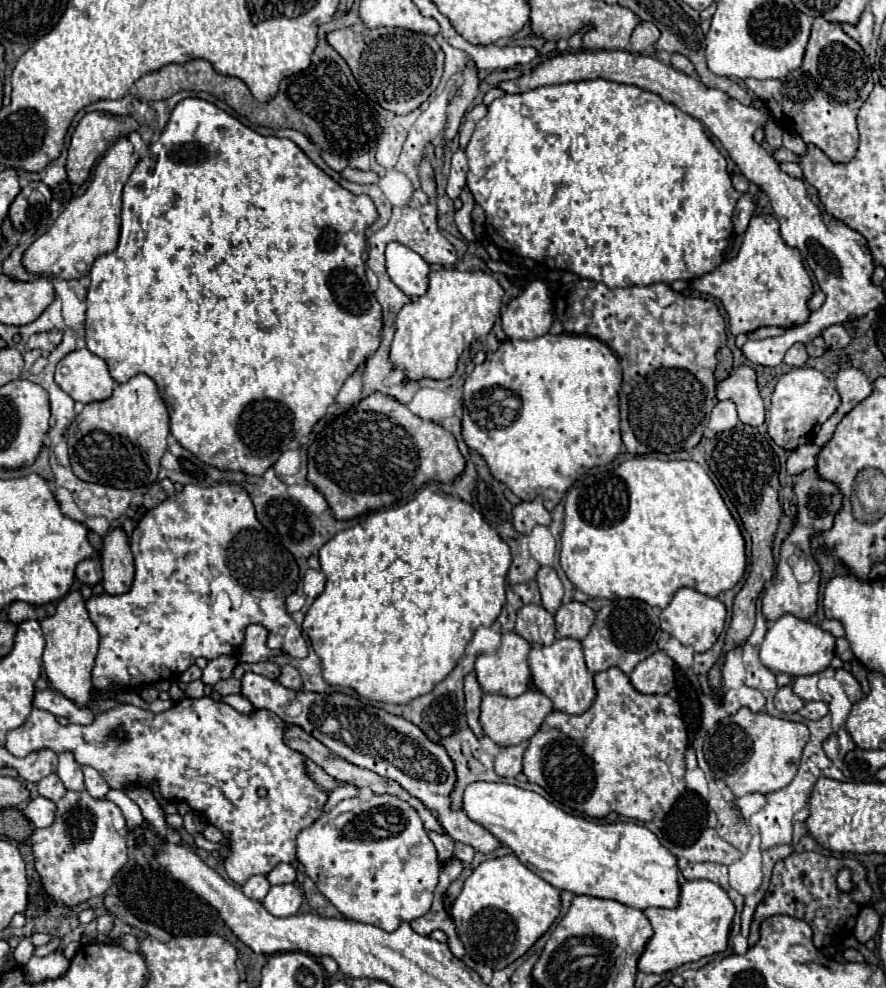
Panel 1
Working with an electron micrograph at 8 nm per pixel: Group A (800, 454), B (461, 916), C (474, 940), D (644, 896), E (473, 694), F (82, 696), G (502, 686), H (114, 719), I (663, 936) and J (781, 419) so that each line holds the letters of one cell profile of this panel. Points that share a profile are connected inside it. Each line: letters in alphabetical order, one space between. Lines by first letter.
A
B C
D
E
F
G
H
I
J

